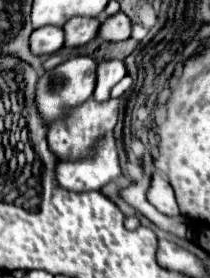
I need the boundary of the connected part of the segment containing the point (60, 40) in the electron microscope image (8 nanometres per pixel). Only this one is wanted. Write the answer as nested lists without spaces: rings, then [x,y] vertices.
[[[42,26],[32,32],[30,46],[34,54],[54,54],[64,46],[64,30],[58,26]]]

